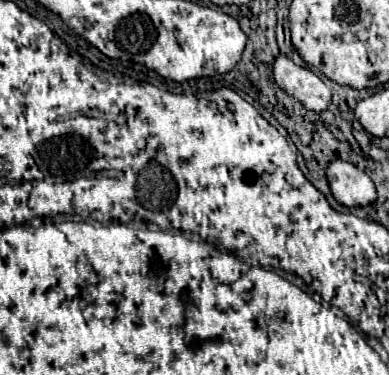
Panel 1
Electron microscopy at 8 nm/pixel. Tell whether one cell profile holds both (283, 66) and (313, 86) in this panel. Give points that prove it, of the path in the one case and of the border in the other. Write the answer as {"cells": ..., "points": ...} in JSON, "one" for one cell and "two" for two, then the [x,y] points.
{"cells":"one","points":[[300,74]]}

